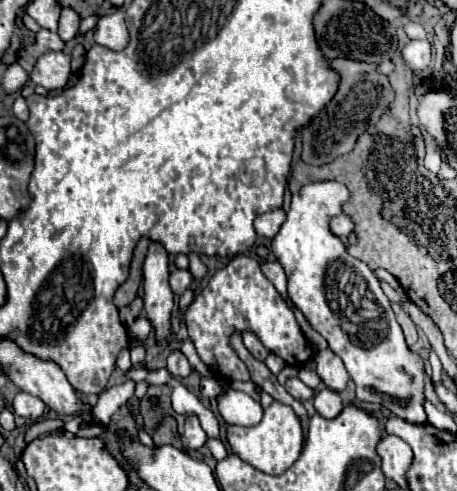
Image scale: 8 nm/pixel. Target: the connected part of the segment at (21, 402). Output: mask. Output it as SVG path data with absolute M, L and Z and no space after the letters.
M20 391L16 397L14 397L14 403L12 403L12 409L16 415L20 417L26 417L26 419L38 419L42 417L44 413L44 401L34 397L34 395L28 395L24 391Z

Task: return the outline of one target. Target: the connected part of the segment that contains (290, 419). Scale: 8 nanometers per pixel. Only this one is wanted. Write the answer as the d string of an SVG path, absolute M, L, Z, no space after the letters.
M274 401L268 409L264 409L262 421L254 427L238 427L238 425L226 427L226 439L232 453L268 475L282 475L300 457L302 437L304 433L300 427L300 419L296 419L294 411L288 405L282 405L278 401Z

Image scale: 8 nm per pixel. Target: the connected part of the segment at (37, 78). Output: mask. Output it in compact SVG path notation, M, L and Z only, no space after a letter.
M50 51L44 53L32 73L30 79L36 85L42 85L48 91L56 91L56 89L64 89L68 79L71 76L71 56L63 52Z

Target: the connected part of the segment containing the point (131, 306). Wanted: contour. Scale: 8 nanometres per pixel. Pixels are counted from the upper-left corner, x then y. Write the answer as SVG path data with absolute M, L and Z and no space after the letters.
M136 297L132 303L128 303L126 307L120 309L120 319L122 319L122 323L124 323L126 327L130 327L140 313L142 313L142 299Z

